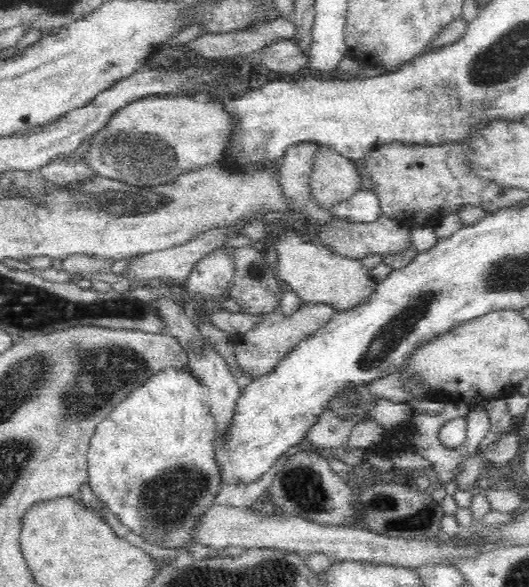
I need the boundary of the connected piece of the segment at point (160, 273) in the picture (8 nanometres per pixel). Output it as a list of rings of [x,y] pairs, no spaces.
[[[239,221],[231,227],[219,227],[219,229],[209,229],[205,231],[201,236],[197,236],[196,239],[190,241],[190,243],[165,249],[162,251],[155,251],[145,255],[139,255],[139,257],[133,257],[133,261],[125,269],[127,273],[127,279],[129,281],[149,281],[151,279],[162,279],[167,278],[170,282],[180,282],[185,284],[187,279],[191,276],[194,268],[204,258],[207,258],[211,253],[219,250],[227,240],[235,235],[242,229],[245,223],[251,221]]]

